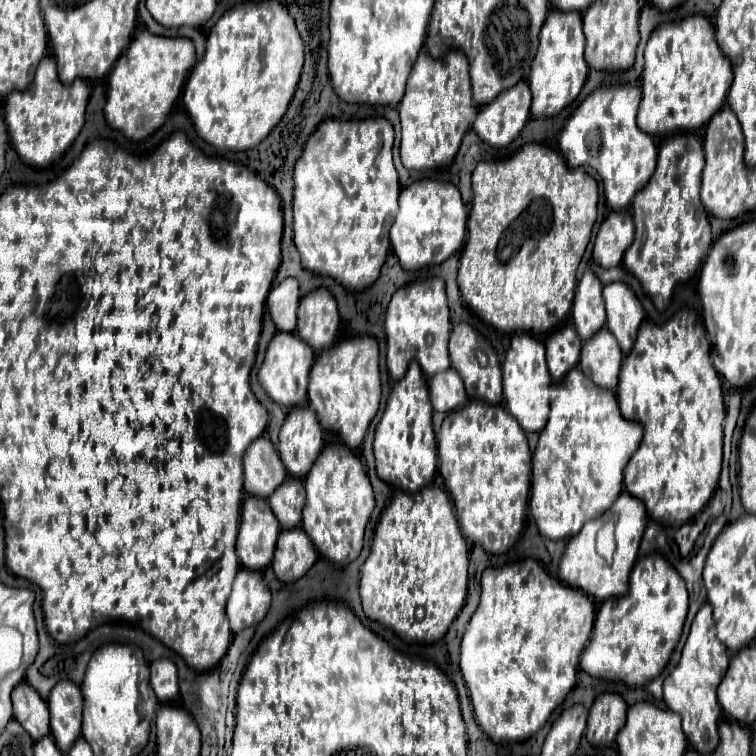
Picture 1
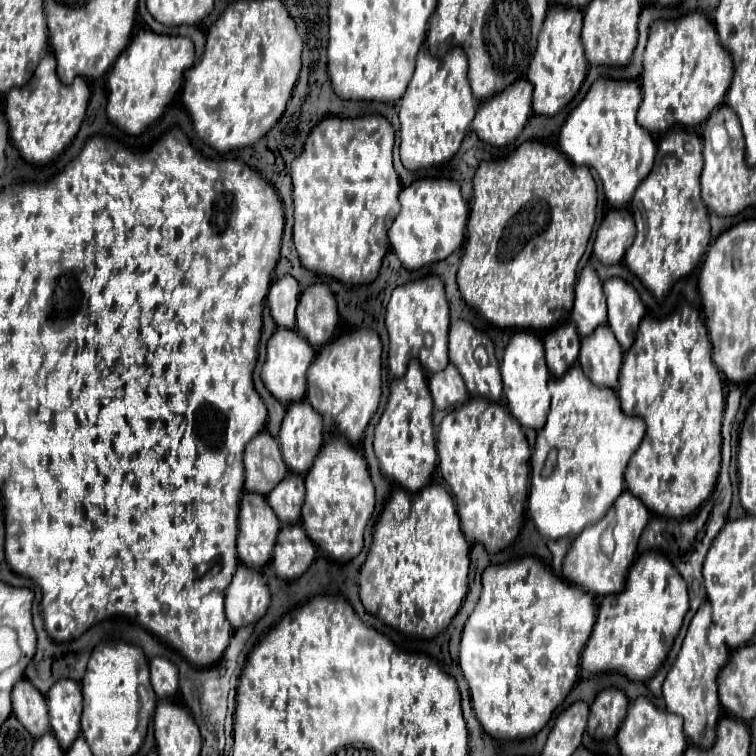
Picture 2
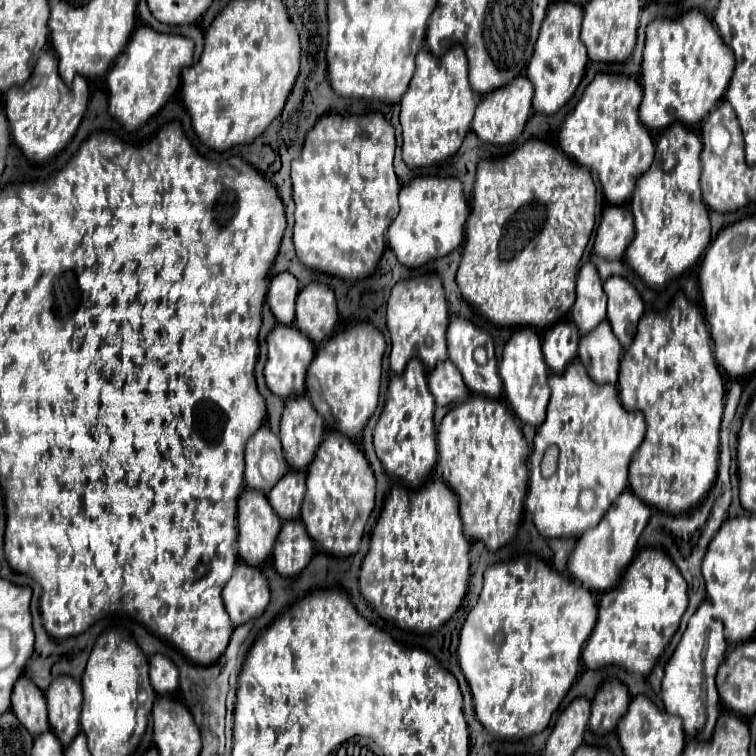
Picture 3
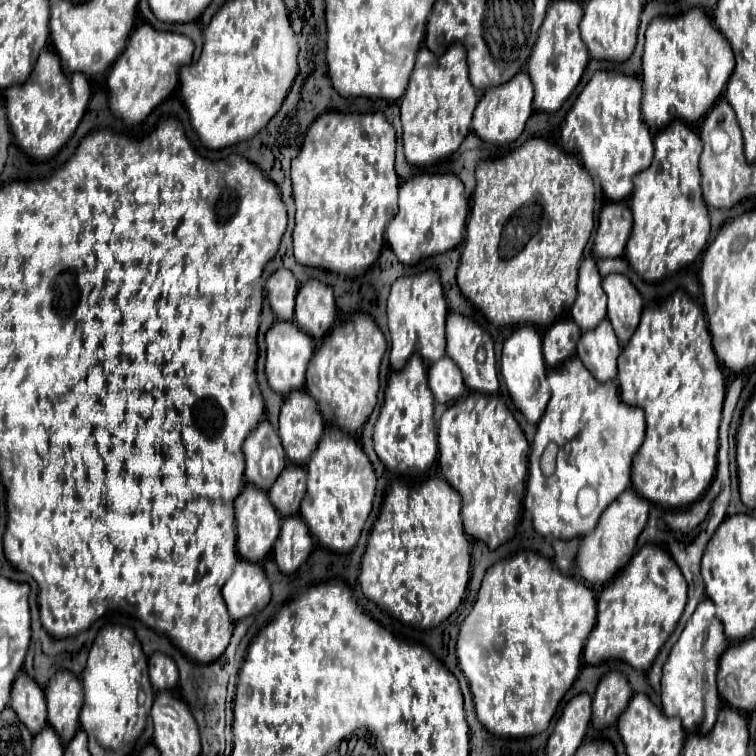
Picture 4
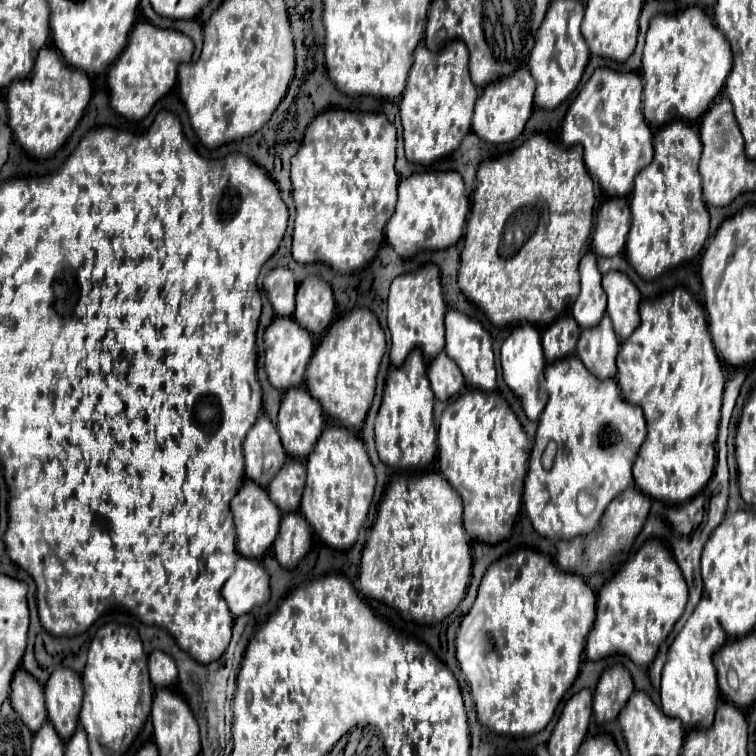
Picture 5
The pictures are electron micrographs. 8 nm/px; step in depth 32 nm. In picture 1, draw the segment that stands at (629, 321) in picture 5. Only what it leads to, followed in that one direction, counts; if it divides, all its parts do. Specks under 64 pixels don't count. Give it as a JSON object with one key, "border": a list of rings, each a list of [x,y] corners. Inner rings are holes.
{"border":[[[610,282],[604,286],[606,300],[606,326],[616,336],[624,354],[630,352],[640,322],[644,320],[644,308],[638,296],[624,282]]]}

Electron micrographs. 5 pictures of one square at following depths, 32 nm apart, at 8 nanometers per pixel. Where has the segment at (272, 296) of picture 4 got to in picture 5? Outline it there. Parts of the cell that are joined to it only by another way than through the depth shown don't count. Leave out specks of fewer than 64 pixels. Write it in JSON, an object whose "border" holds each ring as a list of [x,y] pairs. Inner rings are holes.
{"border":[[[274,268],[264,278],[264,290],[270,304],[274,306],[276,316],[292,316],[294,312],[294,294],[296,280],[288,268]]]}

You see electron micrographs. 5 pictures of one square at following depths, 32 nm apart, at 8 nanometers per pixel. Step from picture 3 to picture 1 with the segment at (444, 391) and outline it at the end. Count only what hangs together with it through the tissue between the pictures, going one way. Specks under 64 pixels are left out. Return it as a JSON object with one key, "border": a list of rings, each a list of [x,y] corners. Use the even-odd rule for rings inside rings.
{"border":[[[452,366],[440,374],[434,374],[428,380],[428,390],[430,390],[432,406],[438,412],[450,412],[462,408],[468,402],[464,382]]]}

